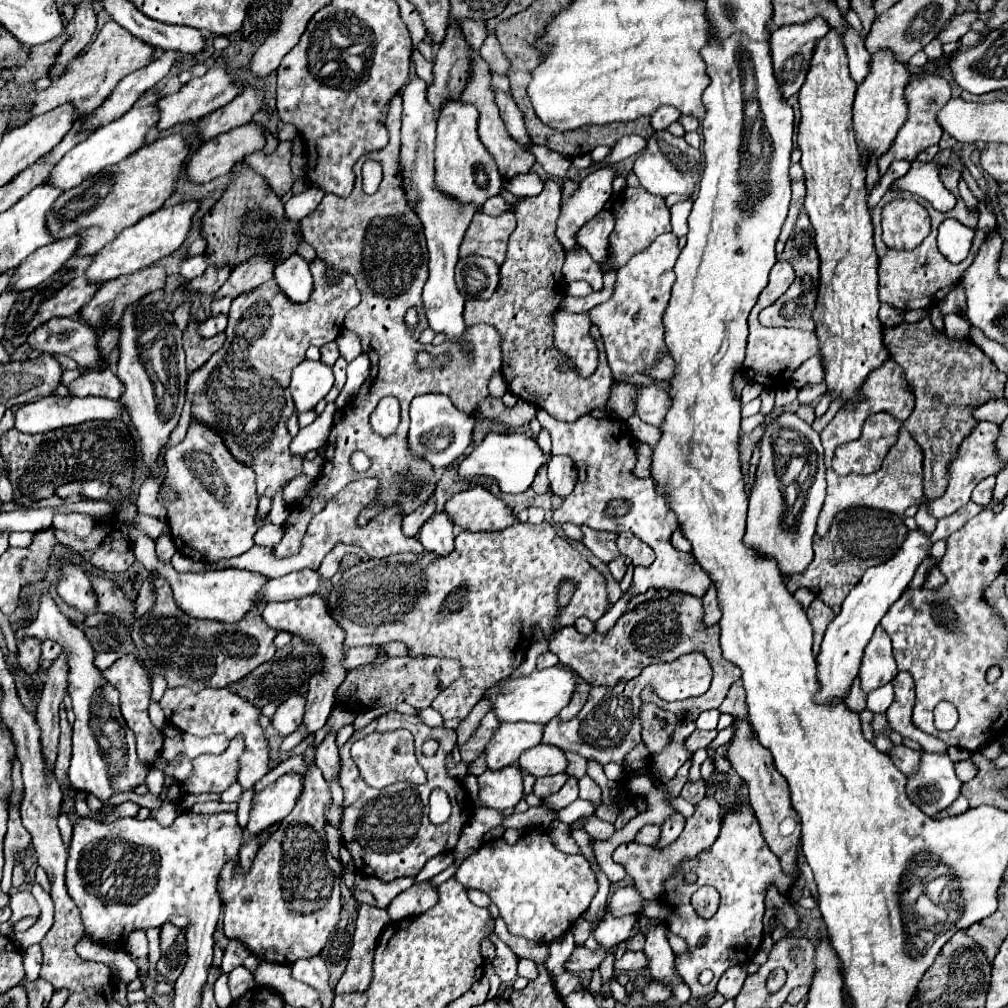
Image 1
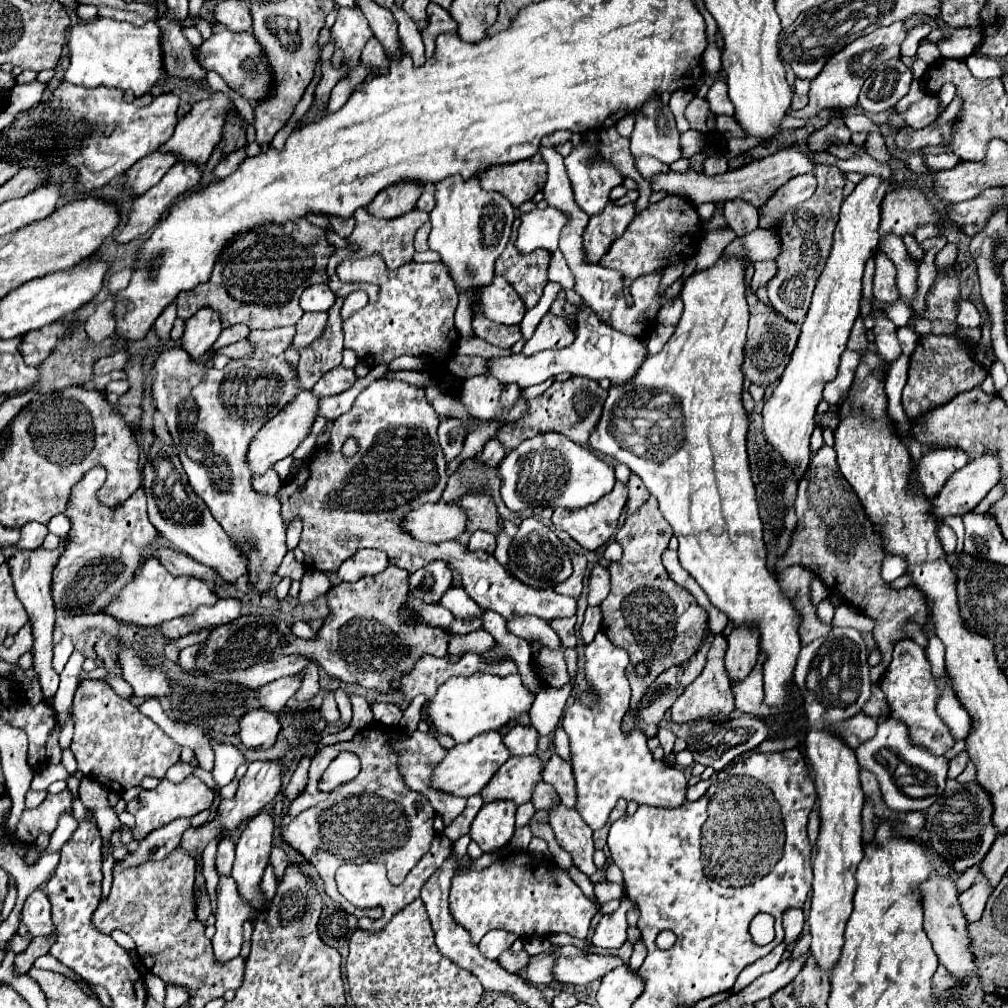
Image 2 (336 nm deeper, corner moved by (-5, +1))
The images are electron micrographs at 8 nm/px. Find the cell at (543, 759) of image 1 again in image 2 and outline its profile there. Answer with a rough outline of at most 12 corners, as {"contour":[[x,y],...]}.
{"contour":[[510,757],[480,793],[484,803],[530,801],[542,761]]}

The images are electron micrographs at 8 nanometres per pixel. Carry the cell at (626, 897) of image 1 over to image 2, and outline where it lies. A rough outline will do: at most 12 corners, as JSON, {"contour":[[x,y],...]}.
{"contour":[[534,955],[518,973],[526,983],[552,983],[550,955]]}

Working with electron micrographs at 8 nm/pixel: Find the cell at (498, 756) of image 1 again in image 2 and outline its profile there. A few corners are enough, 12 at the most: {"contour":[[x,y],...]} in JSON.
{"contour":[[498,731],[454,745],[430,787],[472,797],[508,757]]}

